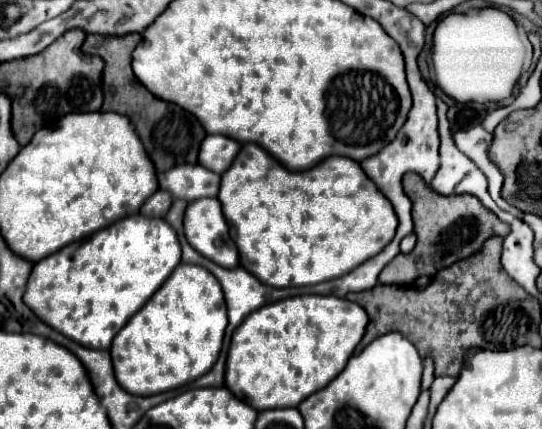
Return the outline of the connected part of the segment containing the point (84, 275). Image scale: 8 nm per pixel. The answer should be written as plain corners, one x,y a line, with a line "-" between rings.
130,215
34,263
24,303
72,341
90,349
110,349
114,335
178,267
180,255
178,235
164,219

